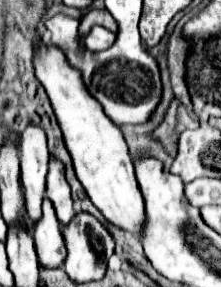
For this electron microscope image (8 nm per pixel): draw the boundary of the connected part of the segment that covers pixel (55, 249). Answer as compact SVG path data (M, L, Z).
M44 197L42 201L42 217L34 223L34 245L40 259L40 265L44 267L60 267L62 259L66 259L66 247L60 233L60 221L54 215L54 207L50 199Z

